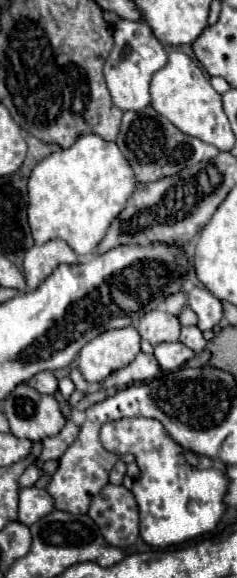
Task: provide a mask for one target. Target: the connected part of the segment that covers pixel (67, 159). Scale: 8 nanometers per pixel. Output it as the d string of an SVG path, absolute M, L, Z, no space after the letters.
M85 134L71 148L49 154L33 166L27 182L27 218L35 244L59 238L81 258L95 254L111 220L119 216L135 186L135 174L117 144L105 142L95 134Z

